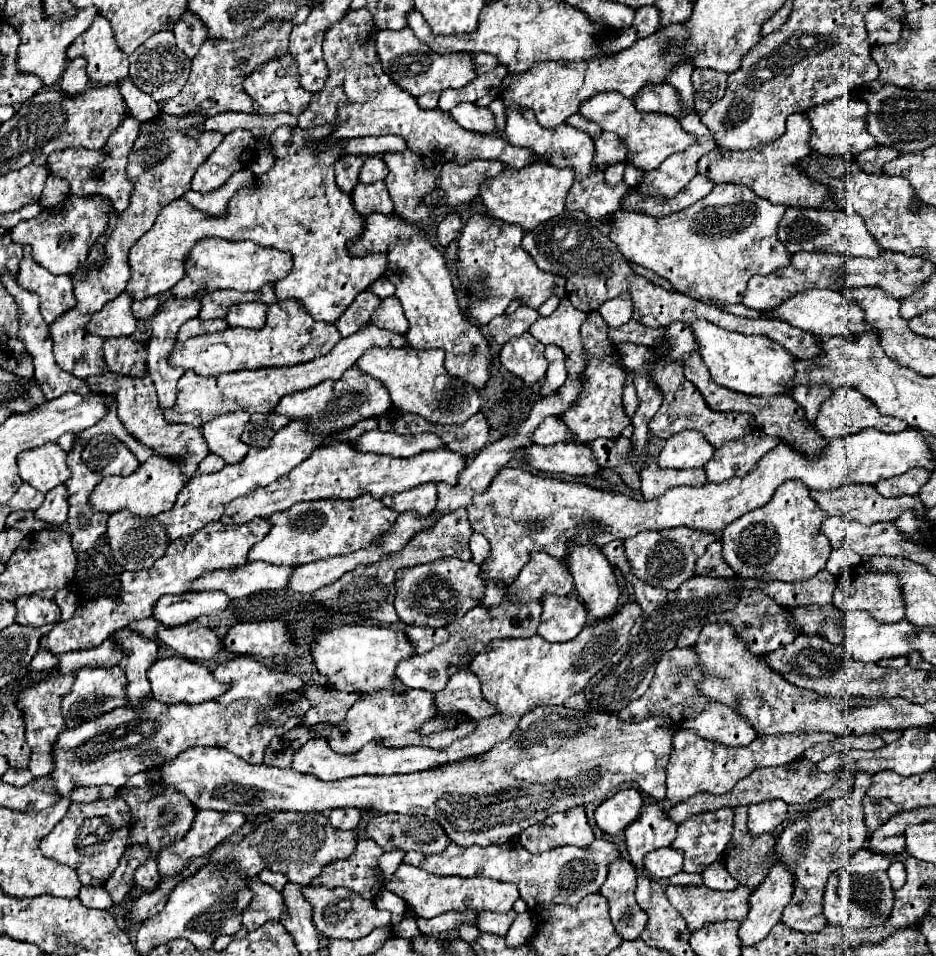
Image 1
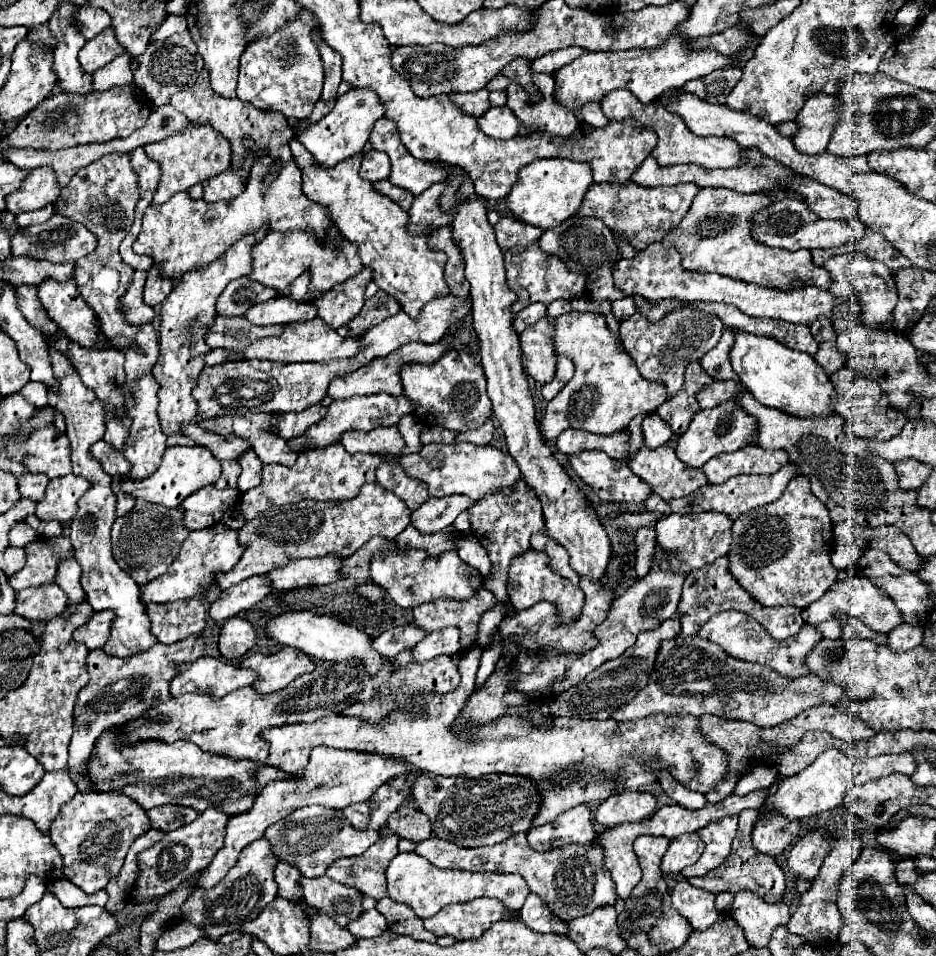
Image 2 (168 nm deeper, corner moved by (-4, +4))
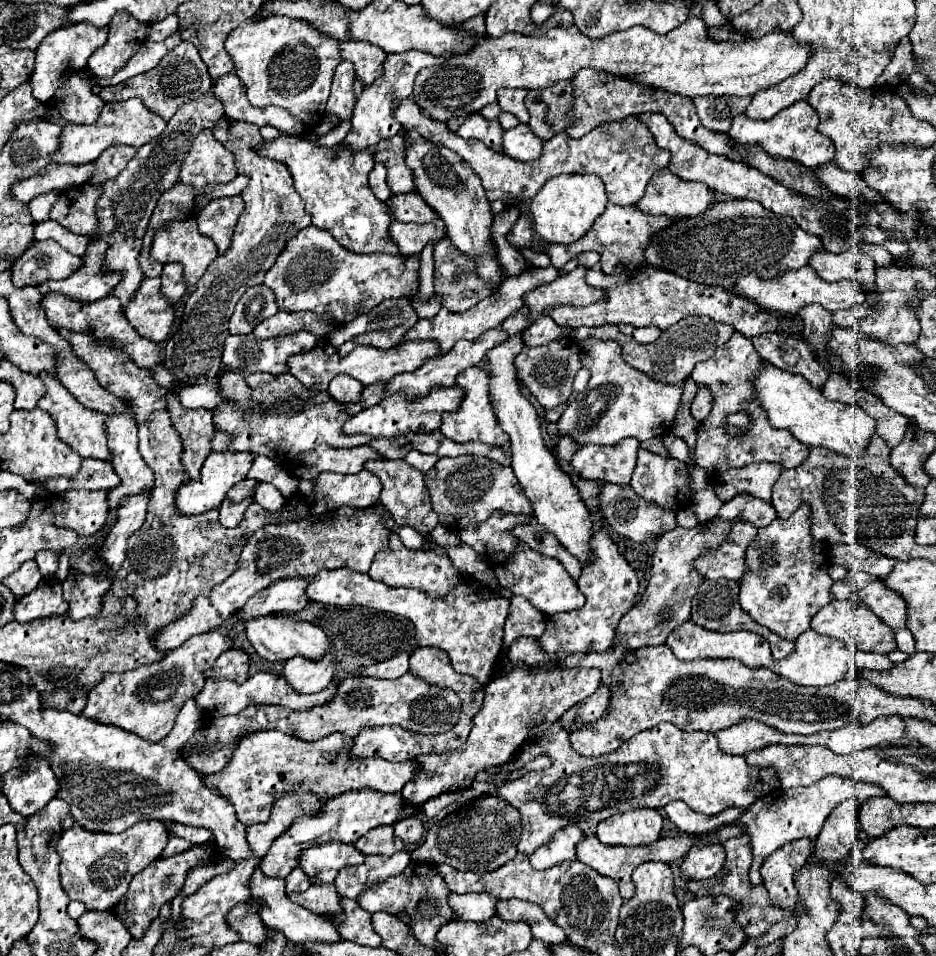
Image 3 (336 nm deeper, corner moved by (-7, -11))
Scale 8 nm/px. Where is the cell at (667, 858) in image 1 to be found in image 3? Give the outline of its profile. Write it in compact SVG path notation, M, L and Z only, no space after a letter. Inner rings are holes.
M705 844L701 848L691 848L691 852L683 858L681 874L691 880L707 880L713 878L725 864L725 848L723 844Z

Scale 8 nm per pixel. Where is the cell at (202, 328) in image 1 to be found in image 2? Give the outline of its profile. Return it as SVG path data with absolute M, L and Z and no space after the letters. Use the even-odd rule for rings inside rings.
M216 317L212 329L208 329L208 347L228 347L228 349L246 349L252 339L256 337L268 337L268 335L280 335L282 325L272 327L258 327L252 325L244 317Z

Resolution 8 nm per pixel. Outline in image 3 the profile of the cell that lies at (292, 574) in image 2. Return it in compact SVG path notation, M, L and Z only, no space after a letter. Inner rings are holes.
M351 568L321 570L307 586L307 596L315 602L333 606L363 606L381 612L393 612L409 618L417 628L417 644L427 648L439 648L449 654L451 666L459 674L477 678L483 686L491 678L493 664L503 646L503 626L509 618L509 600L493 592L481 582L463 582L451 596L443 600L431 600L425 592L411 588L391 588L387 584L371 580L369 574L351 572Z

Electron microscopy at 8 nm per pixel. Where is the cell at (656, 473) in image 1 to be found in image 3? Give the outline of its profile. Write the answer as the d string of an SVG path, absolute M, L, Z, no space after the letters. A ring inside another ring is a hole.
M639 448L639 452L637 452L637 464L633 470L631 488L637 492L637 496L641 496L649 502L655 502L659 506L669 506L671 510L683 510L689 506L689 500L691 500L687 466L675 458L663 458L653 452L647 452L643 448Z

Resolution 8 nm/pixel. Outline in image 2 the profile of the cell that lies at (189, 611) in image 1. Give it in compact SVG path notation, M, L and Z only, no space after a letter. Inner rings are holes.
M262 575L250 577L248 581L234 585L232 589L224 589L220 593L220 597L210 605L208 613L214 621L224 621L224 619L236 615L238 611L250 609L254 603L262 601L270 591L272 589L270 589L268 581L264 581Z

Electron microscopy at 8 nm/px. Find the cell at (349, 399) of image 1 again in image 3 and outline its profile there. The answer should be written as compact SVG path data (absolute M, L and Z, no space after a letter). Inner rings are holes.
M493 328L493 330L487 330L485 334L481 334L481 336L475 338L475 340L459 340L447 354L443 354L443 356L439 356L439 358L435 358L435 360L427 360L427 362L425 362L419 370L415 370L415 372L397 374L397 376L393 376L393 378L387 380L387 382L377 382L377 384L365 386L365 392L363 392L363 396L361 396L361 406L363 406L363 408L369 408L369 406L373 406L373 404L379 404L383 398L395 394L397 390L405 390L407 400L415 400L415 398L425 396L433 386L451 386L451 384L455 384L455 378L459 376L459 372L463 372L465 368L477 366L491 348L495 348L497 344L501 344L501 342L507 340L507 338L509 338L507 332L503 332L501 328Z

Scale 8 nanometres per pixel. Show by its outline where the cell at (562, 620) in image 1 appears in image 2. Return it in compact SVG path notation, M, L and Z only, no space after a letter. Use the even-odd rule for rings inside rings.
M528 549L524 555L516 557L510 565L510 577L508 577L508 595L512 605L520 611L520 609L528 609L532 605L536 605L538 601L548 601L552 605L556 605L558 615L560 615L560 623L572 623L580 617L582 607L584 607L584 593L580 587L576 585L568 585L568 581L564 581L564 577L556 575L550 567L548 567L548 557L544 557L544 553L532 551Z

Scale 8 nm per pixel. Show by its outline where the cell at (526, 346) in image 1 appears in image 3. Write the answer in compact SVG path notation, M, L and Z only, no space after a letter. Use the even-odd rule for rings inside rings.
M569 338L553 340L537 348L523 348L513 364L517 370L517 378L529 388L529 392L539 400L543 408L555 408L567 400L573 390L573 378L581 368L579 348L575 348L575 342Z

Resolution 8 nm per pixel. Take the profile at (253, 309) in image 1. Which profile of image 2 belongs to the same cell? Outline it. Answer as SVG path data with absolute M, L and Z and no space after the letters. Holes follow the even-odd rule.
M276 297L270 301L262 301L254 305L244 315L254 325L284 325L284 323L300 323L316 317L316 307L310 303L296 303L288 297Z

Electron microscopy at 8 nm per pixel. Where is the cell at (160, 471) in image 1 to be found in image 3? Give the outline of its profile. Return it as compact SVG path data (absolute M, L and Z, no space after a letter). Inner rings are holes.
M211 452L201 468L201 476L199 480L191 480L187 484L183 484L177 492L177 508L179 512L183 512L183 516L195 516L195 514L203 514L207 510L219 508L225 494L229 492L231 486L235 486L237 482L247 478L247 472L251 470L253 464L253 454L251 452Z

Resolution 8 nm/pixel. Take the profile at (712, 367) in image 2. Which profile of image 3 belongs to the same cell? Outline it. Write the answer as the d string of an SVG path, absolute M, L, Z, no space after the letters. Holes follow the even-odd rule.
M735 332L731 336L731 340L723 346L719 346L717 352L709 360L699 362L693 368L691 378L695 380L695 384L707 386L713 394L713 408L711 408L709 416L697 428L697 446L693 450L693 460L699 468L709 470L709 476L713 476L713 478L719 476L719 472L725 472L725 470L731 470L731 468L743 468L743 466L749 466L753 462L763 462L763 460L765 462L777 462L783 468L795 468L809 456L809 448L803 442L795 440L795 436L791 436L787 430L771 428L767 414L763 412L763 408L761 408L761 404L755 396L755 386L753 386L755 384L755 372L759 368L763 368L763 364L765 362L755 352L751 340L741 336L739 332Z

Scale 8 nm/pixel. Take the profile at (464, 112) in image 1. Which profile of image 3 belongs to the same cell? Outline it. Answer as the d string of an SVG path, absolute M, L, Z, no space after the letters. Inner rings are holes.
M519 124L511 130L505 130L503 148L505 148L507 156L511 156L515 160L531 162L541 156L543 140L539 136L535 136L527 124Z

